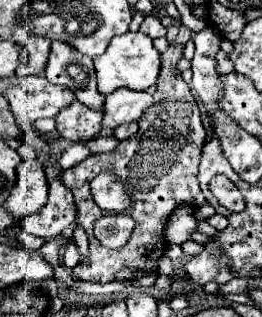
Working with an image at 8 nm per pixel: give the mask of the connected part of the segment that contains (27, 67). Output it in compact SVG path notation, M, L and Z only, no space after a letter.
M31 37L27 43L27 61L19 67L17 75L33 75L33 73L43 73L47 55L49 55L49 37Z

